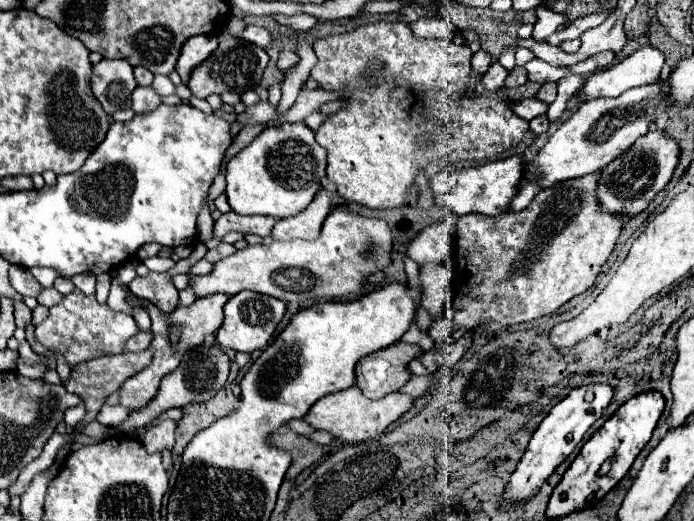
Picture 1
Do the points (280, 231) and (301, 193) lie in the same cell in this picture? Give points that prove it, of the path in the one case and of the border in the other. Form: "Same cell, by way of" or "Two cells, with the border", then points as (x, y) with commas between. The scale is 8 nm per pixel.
Two cells, with the border (277, 219), (291, 218), (303, 212), (312, 203), (318, 190), (323, 185)

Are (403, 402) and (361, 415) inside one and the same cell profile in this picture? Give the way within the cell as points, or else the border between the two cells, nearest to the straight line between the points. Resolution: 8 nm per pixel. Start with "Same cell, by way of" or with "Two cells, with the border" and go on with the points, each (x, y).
Same cell, by way of (370, 412)

